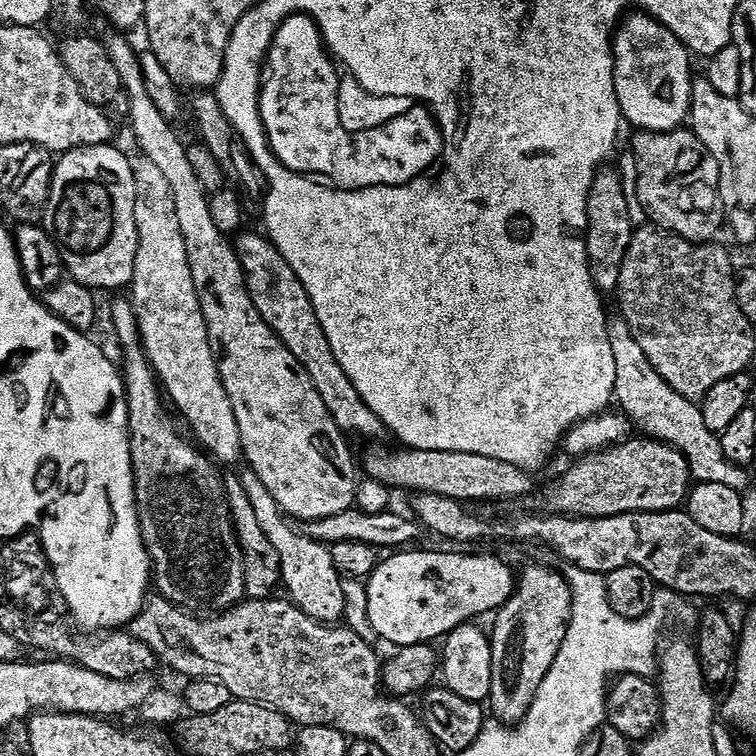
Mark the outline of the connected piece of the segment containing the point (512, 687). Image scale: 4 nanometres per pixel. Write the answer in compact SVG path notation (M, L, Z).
M532 564L524 573L519 573L515 592L495 613L496 625L490 628L492 677L486 687L486 700L497 721L516 725L532 709L538 686L542 686L566 638L571 604L572 589L563 571L555 572L552 568Z

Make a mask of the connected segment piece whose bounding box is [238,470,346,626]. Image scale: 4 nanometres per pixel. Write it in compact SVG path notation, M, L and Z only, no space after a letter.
M244 470L238 476L240 484L246 490L246 498L250 498L250 506L254 506L254 514L258 514L258 522L262 530L266 530L266 538L278 550L278 562L280 563L280 578L282 588L285 588L287 599L302 610L310 619L320 624L339 625L344 620L345 577L334 566L332 551L327 544L319 544L314 538L308 536L303 527L298 526L297 521L289 518L274 502L274 494L262 486L258 474L251 470Z

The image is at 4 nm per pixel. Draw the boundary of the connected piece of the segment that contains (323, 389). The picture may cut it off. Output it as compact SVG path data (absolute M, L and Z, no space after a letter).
M241 231L235 237L234 247L238 254L238 262L242 266L244 285L258 310L258 314L274 330L274 334L302 362L306 374L310 374L310 382L314 382L314 390L326 402L326 410L330 410L330 418L339 426L345 434L357 432L360 436L372 440L368 442L380 442L383 436L387 437L387 426L366 406L362 394L354 390L354 382L346 378L346 370L338 366L338 358L334 358L334 350L330 350L330 338L326 338L326 330L322 330L322 322L318 322L318 314L314 314L314 306L310 302L310 294L306 294L306 286L294 274L290 262L282 258L279 250L272 245L267 235L259 231Z

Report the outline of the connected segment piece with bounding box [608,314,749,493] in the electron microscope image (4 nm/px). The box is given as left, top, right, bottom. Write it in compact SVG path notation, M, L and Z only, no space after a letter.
M616 314L608 321L608 337L610 350L614 350L614 400L619 411L640 428L645 437L660 440L663 444L678 449L688 463L689 477L696 484L717 484L730 486L730 490L743 493L748 484L747 467L730 462L726 454L722 454L722 442L719 435L710 431L702 419L699 403L688 400L674 386L670 386L664 378L650 366L650 358L642 351L642 346L634 338L630 326L624 317Z

